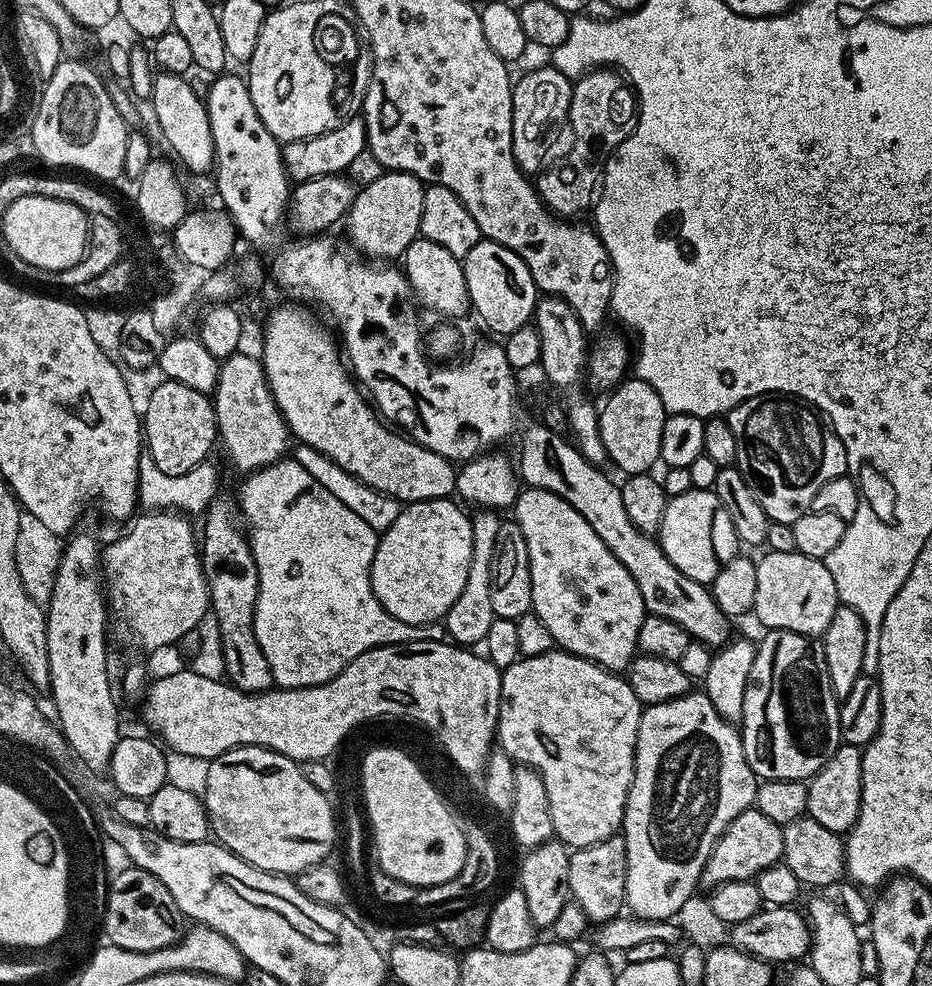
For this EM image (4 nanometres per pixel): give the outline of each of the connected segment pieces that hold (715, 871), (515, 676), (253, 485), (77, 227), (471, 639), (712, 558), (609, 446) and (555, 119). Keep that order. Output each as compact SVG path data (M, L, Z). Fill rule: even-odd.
M755 806L748 808L730 826L726 826L720 840L714 846L710 858L700 875L700 884L717 886L719 884L733 883L736 880L755 881L760 872L781 863L784 847L782 838L784 830L766 814L762 814Z
M553 650L515 660L500 673L498 748L517 765L532 768L545 783L555 839L569 849L594 846L617 835L634 778L636 739L642 705L623 675L610 672L573 652Z
M294 458L278 460L257 468L247 477L240 492L239 511L246 525L246 539L252 545L258 566L260 593L256 599L254 634L266 662L270 662L277 688L309 688L330 682L343 668L350 666L358 654L384 644L409 644L444 640L445 629L439 623L407 624L398 622L378 602L372 589L372 563L378 534L350 506L338 502L318 478L306 474Z
M18 196L4 212L4 240L11 252L48 272L66 270L88 249L89 213L70 202L41 196Z
M482 510L478 512L478 515L474 514L471 521L472 561L470 562L470 574L466 574L466 586L462 586L462 594L458 594L458 602L454 602L454 606L450 606L448 615L442 621L447 635L460 646L483 645L492 621L497 619L490 604L491 566L494 558L495 539L498 536L502 520L495 511Z
M693 488L667 501L658 531L658 543L666 558L670 558L673 566L682 570L686 578L694 578L694 582L706 585L711 585L712 580L718 578L720 567L733 560L742 548L734 522L730 522L730 514L726 514L726 506L722 506L715 491L706 488Z
M635 378L625 379L607 393L608 401L604 408L599 409L600 433L602 434L602 446L606 446L606 454L611 463L616 463L624 471L625 477L651 473L655 464L661 463L660 451L662 450L662 426L664 425L665 410L662 398L654 394L654 390L644 380Z
M553 66L528 72L510 88L512 106L512 159L525 174L543 169L544 155L556 136L556 131L565 127L572 101L573 81Z

